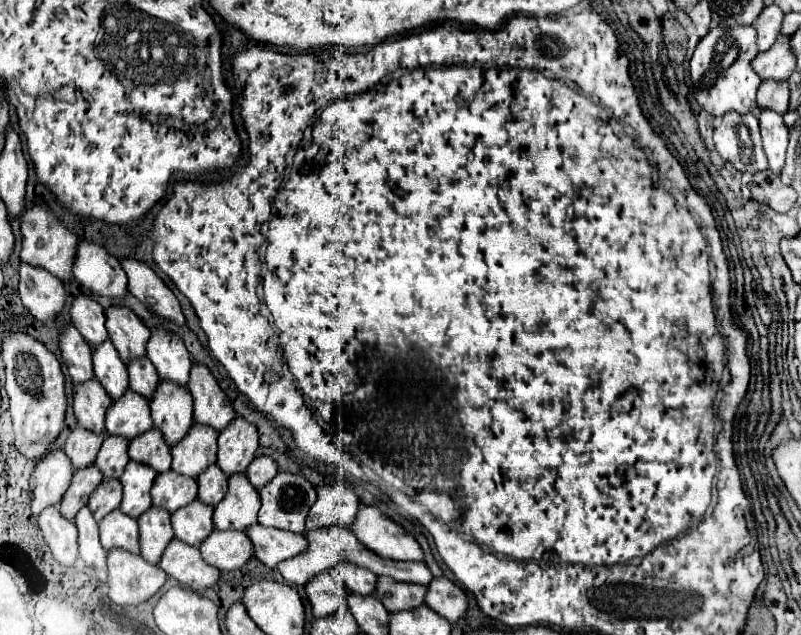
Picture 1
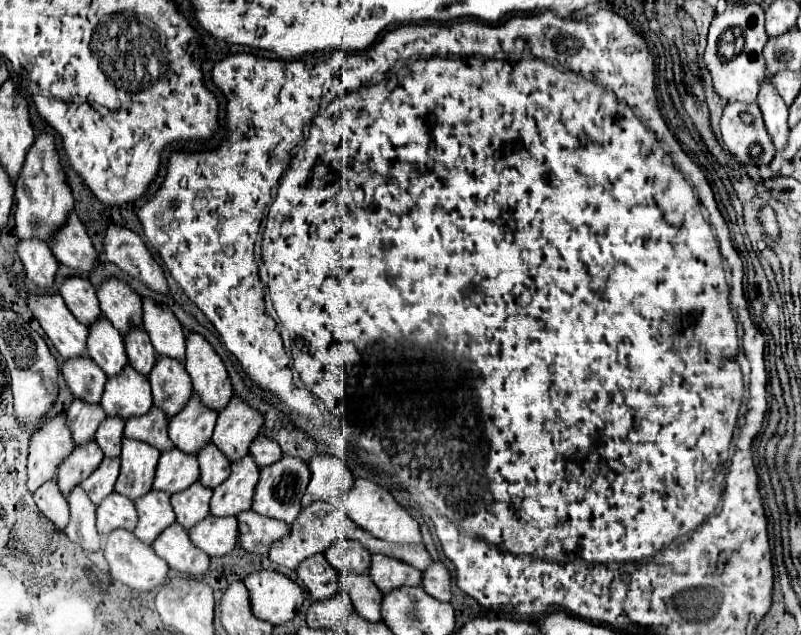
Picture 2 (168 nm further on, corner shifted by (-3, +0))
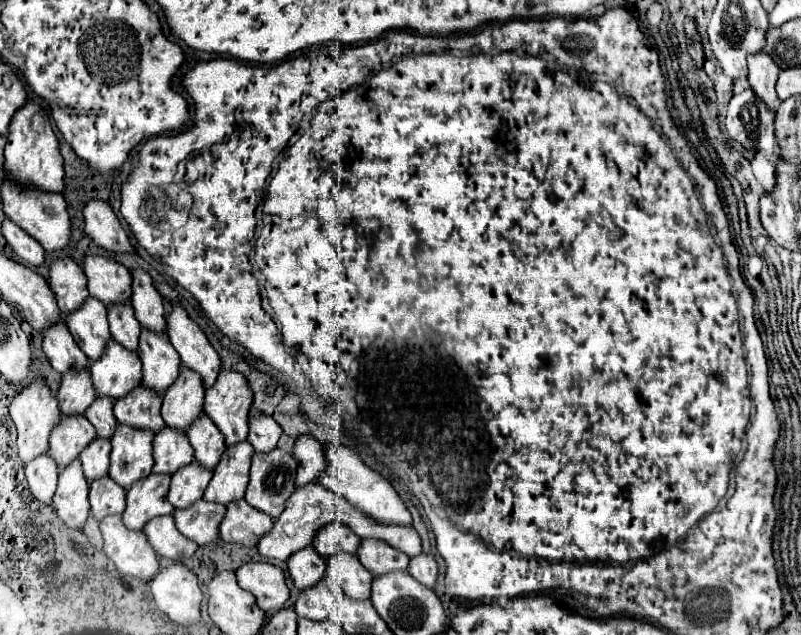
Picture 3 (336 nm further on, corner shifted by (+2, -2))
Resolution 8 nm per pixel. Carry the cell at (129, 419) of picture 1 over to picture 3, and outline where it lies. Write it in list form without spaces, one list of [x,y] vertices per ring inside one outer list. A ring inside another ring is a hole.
[[[116,341],[108,343],[104,355],[92,363],[90,373],[96,397],[118,401],[142,385],[140,357]]]

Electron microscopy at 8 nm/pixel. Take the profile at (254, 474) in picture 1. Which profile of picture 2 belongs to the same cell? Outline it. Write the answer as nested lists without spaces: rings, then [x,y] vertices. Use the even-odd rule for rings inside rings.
[[[259,433],[253,439],[253,443],[249,447],[249,453],[255,457],[255,461],[257,461],[259,467],[271,465],[271,463],[275,463],[275,461],[279,461],[283,457],[279,443],[275,439],[271,439],[271,437],[265,437],[263,433]]]

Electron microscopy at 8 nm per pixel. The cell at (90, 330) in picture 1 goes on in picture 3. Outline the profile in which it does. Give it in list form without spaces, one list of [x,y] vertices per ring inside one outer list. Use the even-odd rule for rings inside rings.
[[[60,259],[52,263],[48,285],[54,291],[58,307],[62,309],[64,315],[76,311],[76,307],[80,307],[84,299],[88,299],[86,275],[70,259]]]

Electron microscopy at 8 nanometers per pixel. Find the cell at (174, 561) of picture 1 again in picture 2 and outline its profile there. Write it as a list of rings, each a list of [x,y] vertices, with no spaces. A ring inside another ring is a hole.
[[[175,521],[151,543],[153,551],[183,575],[201,575],[209,567],[209,555],[197,549],[185,529]]]

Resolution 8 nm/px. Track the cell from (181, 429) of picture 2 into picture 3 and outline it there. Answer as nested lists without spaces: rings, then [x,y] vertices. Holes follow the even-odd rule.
[[[180,369],[176,383],[164,393],[162,419],[166,427],[186,431],[202,413],[204,407],[204,385],[198,373]]]

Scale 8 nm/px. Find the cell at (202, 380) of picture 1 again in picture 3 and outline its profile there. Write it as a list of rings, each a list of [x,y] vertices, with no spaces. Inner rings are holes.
[[[174,303],[172,313],[166,317],[166,321],[166,333],[182,359],[182,367],[196,371],[202,377],[206,389],[212,387],[212,383],[216,383],[218,379],[222,361],[214,347],[208,343],[204,331],[188,317],[188,313],[178,303]]]

